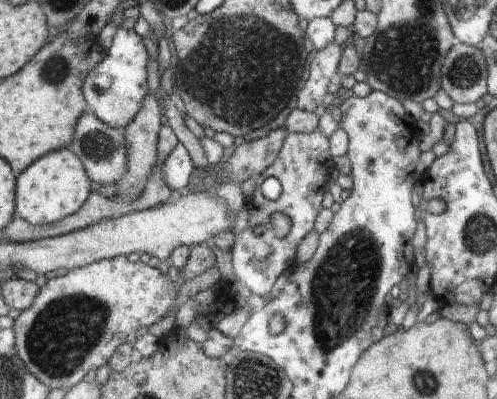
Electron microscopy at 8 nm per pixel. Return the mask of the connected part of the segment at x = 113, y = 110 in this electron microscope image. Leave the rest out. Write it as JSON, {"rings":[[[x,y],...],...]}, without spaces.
{"rings":[[[117,28],[111,47],[105,50],[105,57],[88,73],[84,81],[84,99],[87,111],[109,127],[125,127],[140,111],[147,96],[147,51],[143,39],[135,30]]]}

